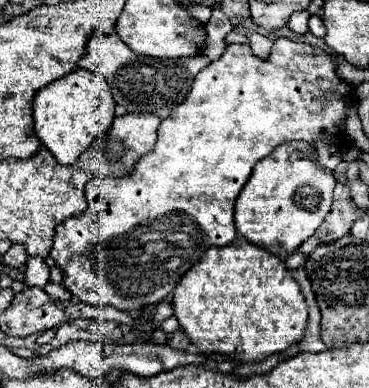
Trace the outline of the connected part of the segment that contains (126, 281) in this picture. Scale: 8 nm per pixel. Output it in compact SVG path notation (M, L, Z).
M281 36L281 38L277 38L273 42L273 48L271 48L269 56L263 60L259 56L253 56L249 44L227 44L223 56L213 60L203 72L199 72L199 76L195 76L189 96L165 120L161 120L159 138L157 138L157 144L155 144L153 152L145 154L137 162L135 170L127 178L93 178L91 182L87 182L87 186L85 186L87 210L81 216L65 220L55 228L51 258L65 272L63 286L73 296L77 296L81 302L97 304L97 306L113 306L113 308L119 308L119 310L125 310L125 312L133 312L133 310L139 310L139 308L145 308L145 306L159 304L161 300L165 300L173 292L177 282L183 278L183 274L187 270L191 270L195 262L199 262L199 258L205 254L205 250L209 250L211 246L223 248L227 244L233 244L233 240L237 238L237 230L235 230L235 224L233 224L235 198L239 196L241 188L249 180L255 162L259 162L261 158L271 154L283 142L301 140L301 142L307 142L311 148L317 148L315 142L325 140L329 144L329 148L337 148L341 142L347 140L345 122L347 122L347 110L351 108L351 102L353 102L353 84L339 76L335 56L329 54L327 50L323 50L323 48L317 48L317 46L311 46L311 44L305 44L305 42L295 42L295 40L289 40L289 38Z

